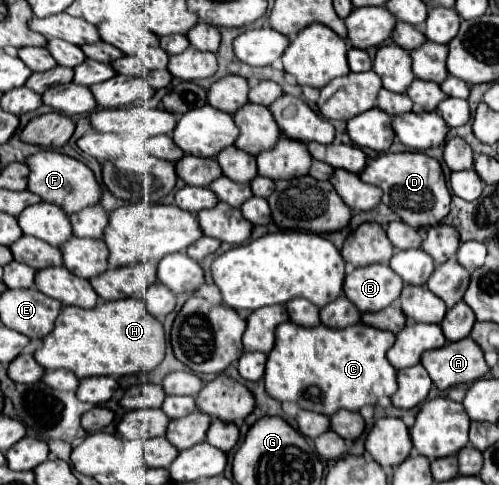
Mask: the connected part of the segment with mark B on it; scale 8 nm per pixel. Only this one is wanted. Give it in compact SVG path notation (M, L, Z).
M384 264L354 268L346 274L344 294L364 314L378 312L390 306L402 292L402 278Z

